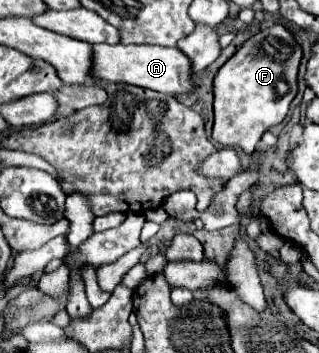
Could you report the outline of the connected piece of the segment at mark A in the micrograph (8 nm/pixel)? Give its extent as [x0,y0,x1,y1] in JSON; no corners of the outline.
[92,45,194,93]

